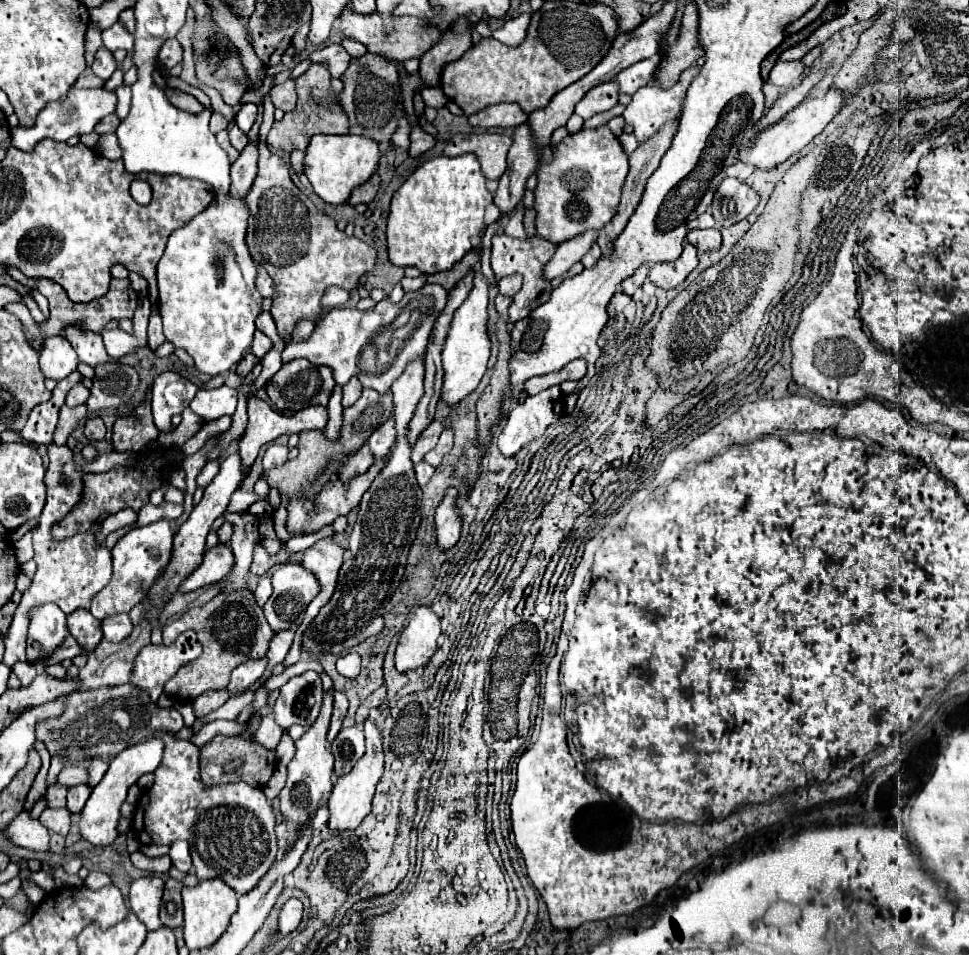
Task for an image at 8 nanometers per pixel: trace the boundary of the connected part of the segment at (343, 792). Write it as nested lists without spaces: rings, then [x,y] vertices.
[[[365,722],[365,736],[367,736],[367,754],[363,762],[359,762],[347,776],[341,776],[337,780],[327,800],[327,808],[329,808],[327,826],[331,832],[355,830],[361,824],[361,820],[371,812],[371,800],[375,794],[375,786],[383,774],[383,746],[381,746],[381,732],[373,722]]]

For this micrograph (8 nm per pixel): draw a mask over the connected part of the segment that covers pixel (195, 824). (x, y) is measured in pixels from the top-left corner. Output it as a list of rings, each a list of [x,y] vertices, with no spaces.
[[[155,732],[153,736],[163,738],[165,754],[163,762],[155,770],[155,784],[149,792],[141,796],[137,802],[137,810],[133,816],[133,824],[139,822],[135,828],[138,839],[143,845],[167,844],[171,846],[175,840],[187,840],[191,848],[191,860],[195,866],[195,874],[199,880],[221,878],[229,884],[237,894],[245,894],[255,888],[261,876],[271,868],[277,854],[277,838],[275,838],[275,814],[271,804],[267,802],[261,788],[253,788],[245,782],[225,784],[225,786],[203,786],[200,778],[199,748],[193,746],[189,740],[177,740],[173,734]]]

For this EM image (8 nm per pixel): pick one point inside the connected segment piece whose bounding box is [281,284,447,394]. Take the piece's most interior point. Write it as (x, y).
(375, 345)

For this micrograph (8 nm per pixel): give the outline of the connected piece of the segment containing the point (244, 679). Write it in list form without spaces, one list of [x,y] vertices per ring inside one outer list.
[[[263,656],[259,660],[247,660],[247,662],[243,662],[239,668],[233,670],[231,682],[229,682],[227,690],[231,690],[235,696],[245,692],[255,680],[259,680],[263,676],[265,670],[267,670],[267,656]]]

